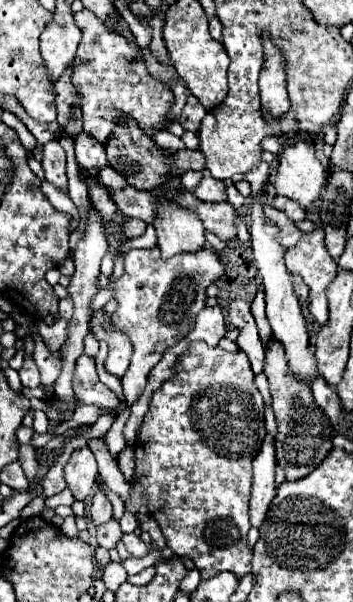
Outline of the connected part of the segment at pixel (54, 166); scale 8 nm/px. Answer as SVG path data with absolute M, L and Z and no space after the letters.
M53 139L51 143L45 143L41 147L43 159L43 171L45 171L45 179L57 187L67 187L67 175L65 175L65 151L59 145L57 139Z

